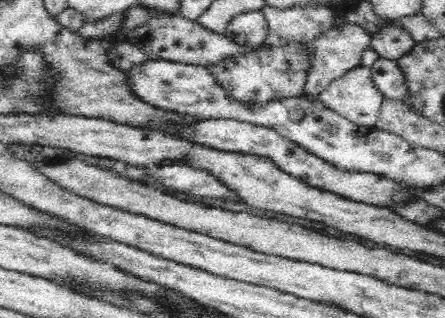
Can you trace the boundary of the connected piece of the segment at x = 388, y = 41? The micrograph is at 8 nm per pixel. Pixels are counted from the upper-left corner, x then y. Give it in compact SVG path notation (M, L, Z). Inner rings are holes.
M389 25L381 28L370 40L370 47L380 54L381 59L397 60L409 54L416 40L402 26Z

